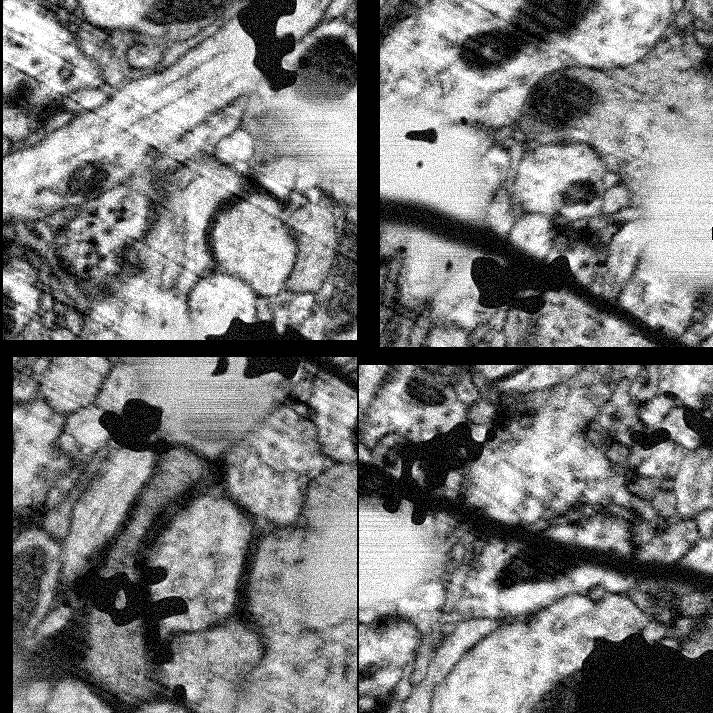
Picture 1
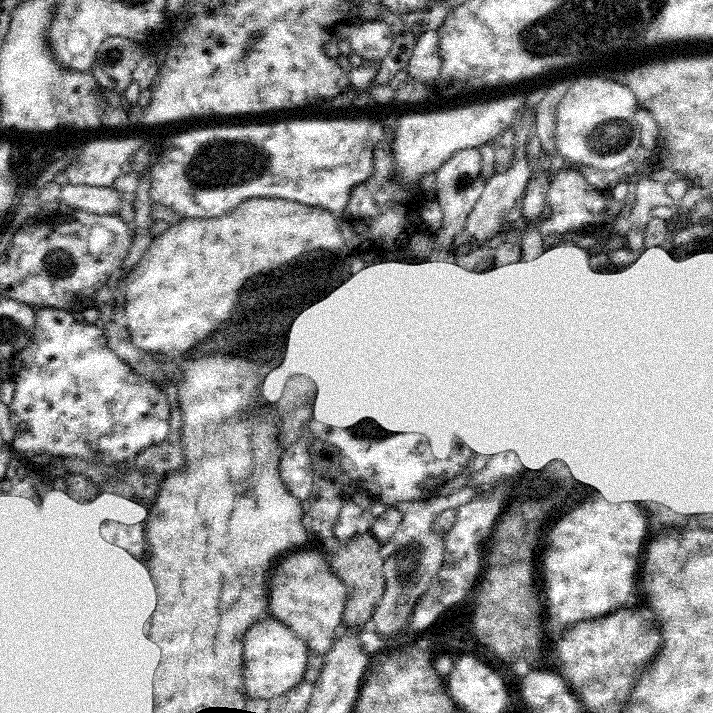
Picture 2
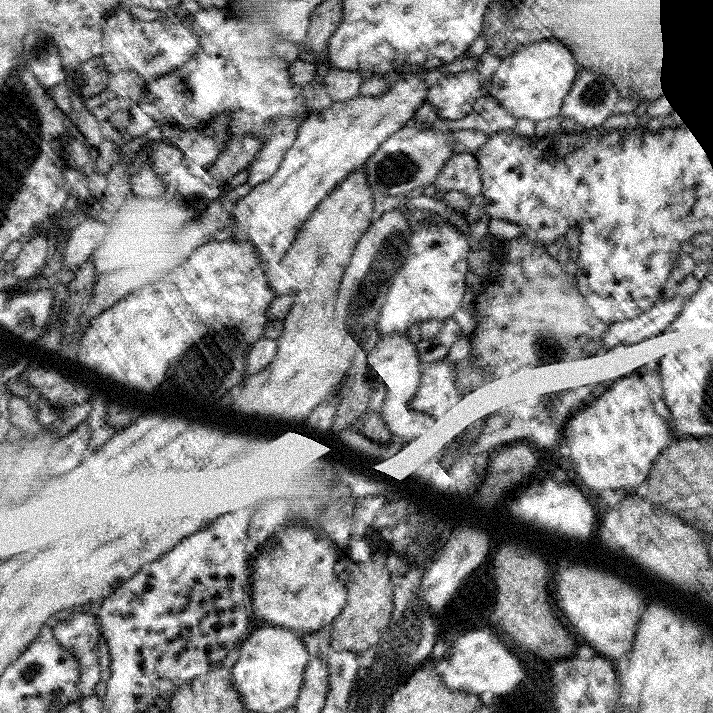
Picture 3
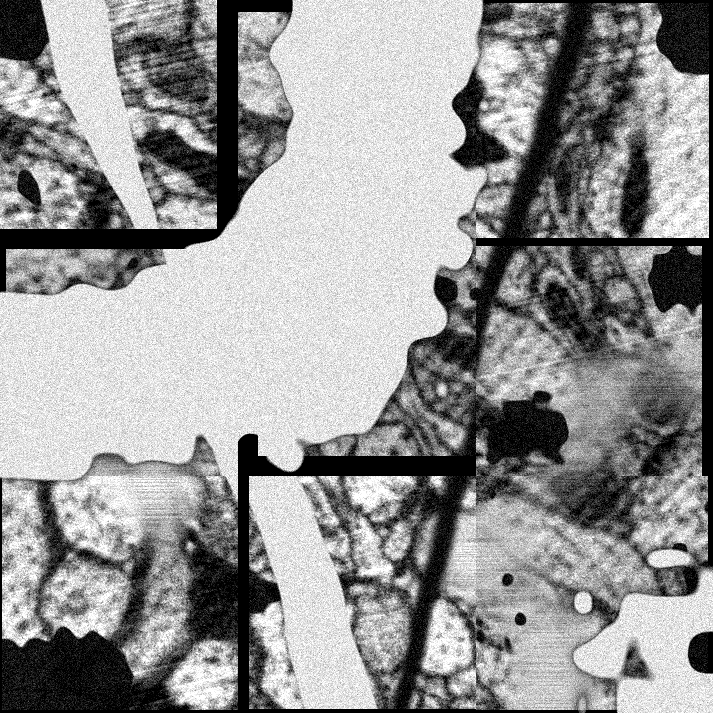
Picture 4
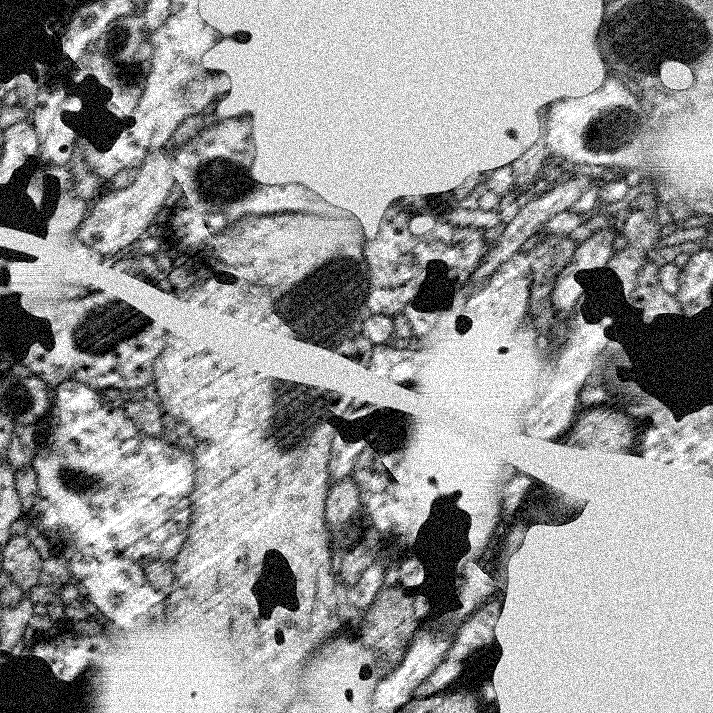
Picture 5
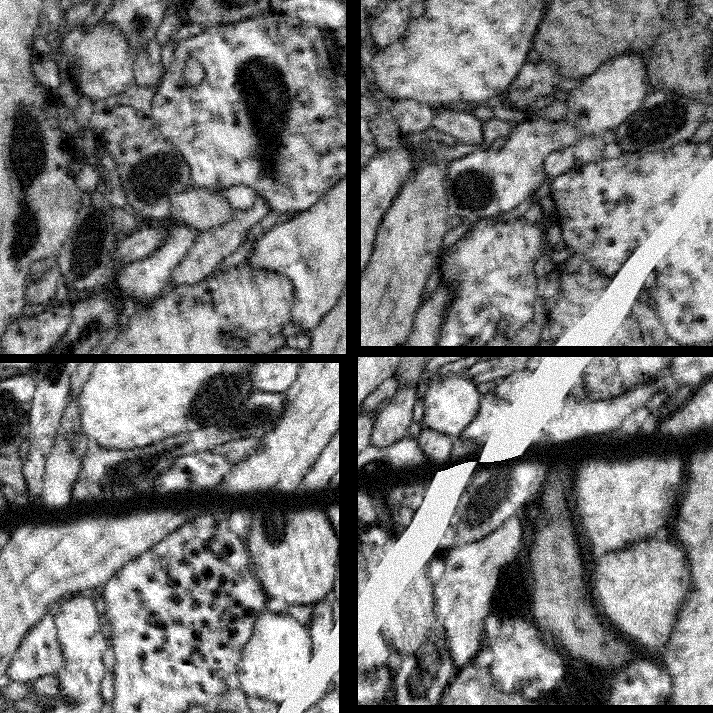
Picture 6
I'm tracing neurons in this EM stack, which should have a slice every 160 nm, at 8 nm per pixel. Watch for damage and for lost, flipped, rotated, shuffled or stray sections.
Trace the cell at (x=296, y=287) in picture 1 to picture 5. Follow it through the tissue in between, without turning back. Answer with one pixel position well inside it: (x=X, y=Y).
(x=387, y=627)

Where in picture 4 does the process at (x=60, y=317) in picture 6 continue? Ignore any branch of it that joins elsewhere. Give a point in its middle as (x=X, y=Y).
(x=633, y=342)

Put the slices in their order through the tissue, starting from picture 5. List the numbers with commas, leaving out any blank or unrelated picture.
5, 2, 1, 3, 6, 4

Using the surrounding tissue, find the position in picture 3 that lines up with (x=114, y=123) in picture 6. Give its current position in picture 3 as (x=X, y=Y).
(x=103, y=110)

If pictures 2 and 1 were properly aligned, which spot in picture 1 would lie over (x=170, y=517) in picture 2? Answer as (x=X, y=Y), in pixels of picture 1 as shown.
(x=125, y=183)

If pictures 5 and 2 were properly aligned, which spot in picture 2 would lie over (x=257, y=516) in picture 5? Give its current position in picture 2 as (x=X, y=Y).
(x=233, y=434)

